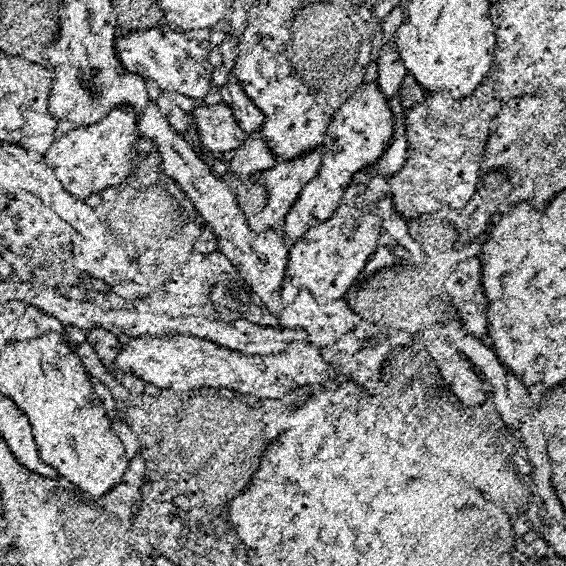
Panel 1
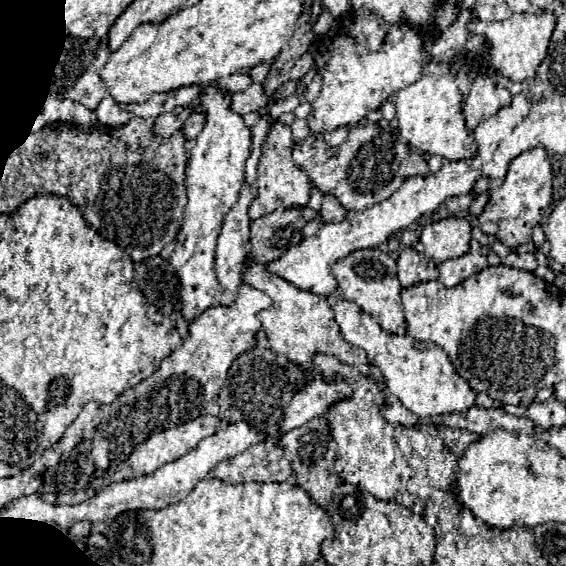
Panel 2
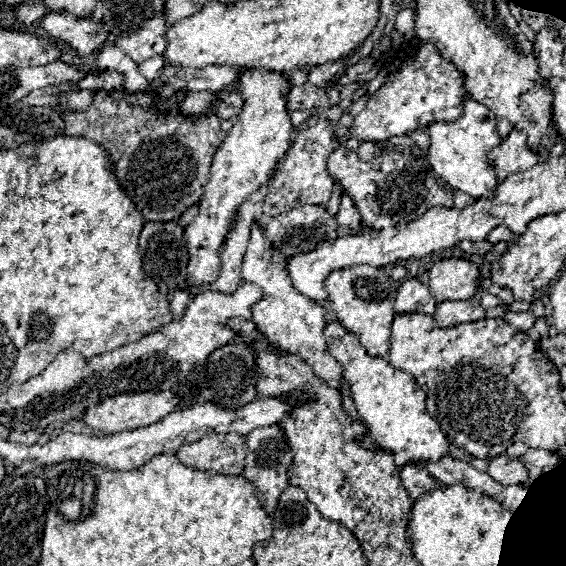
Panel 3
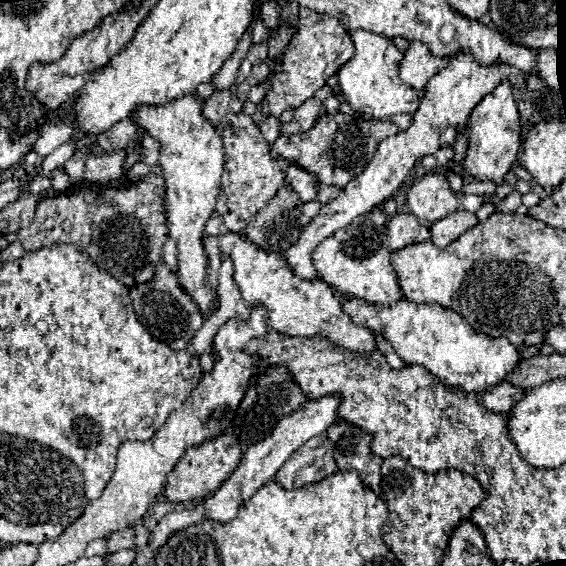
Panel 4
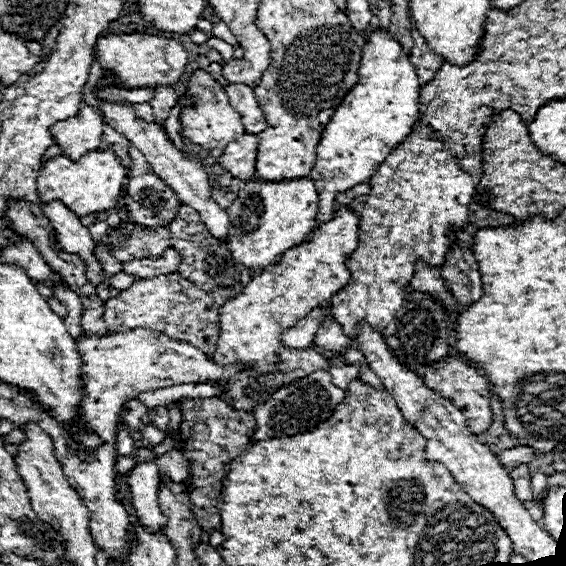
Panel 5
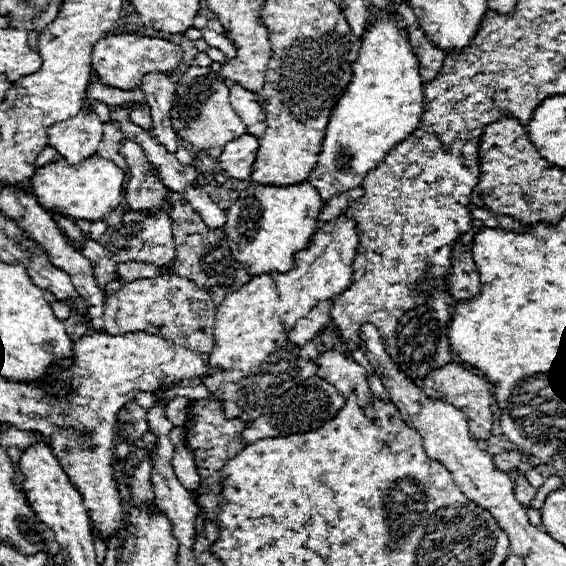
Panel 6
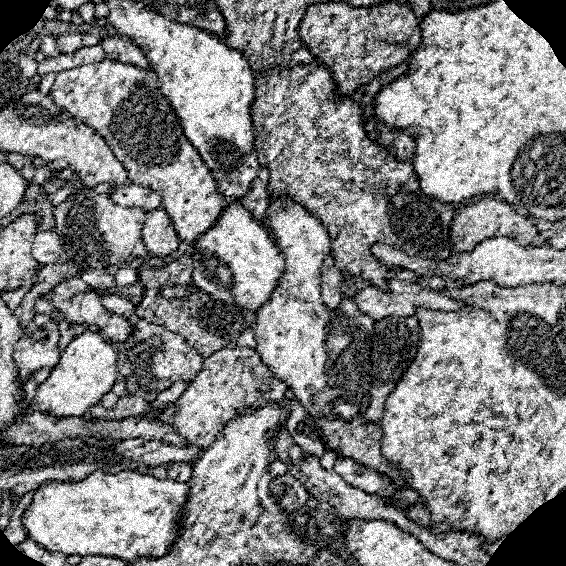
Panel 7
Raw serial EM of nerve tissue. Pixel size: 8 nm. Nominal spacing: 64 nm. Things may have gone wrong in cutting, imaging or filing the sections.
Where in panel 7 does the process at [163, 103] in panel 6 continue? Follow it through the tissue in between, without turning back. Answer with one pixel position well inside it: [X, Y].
[48, 247]

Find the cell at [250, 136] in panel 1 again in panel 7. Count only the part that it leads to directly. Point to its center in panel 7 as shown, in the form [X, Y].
[161, 239]

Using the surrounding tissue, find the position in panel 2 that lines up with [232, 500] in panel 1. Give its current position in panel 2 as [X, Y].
[75, 204]

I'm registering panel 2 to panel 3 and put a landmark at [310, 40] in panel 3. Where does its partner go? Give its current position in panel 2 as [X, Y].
[250, 40]

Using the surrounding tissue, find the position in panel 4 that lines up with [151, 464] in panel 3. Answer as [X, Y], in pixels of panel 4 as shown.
[252, 505]

